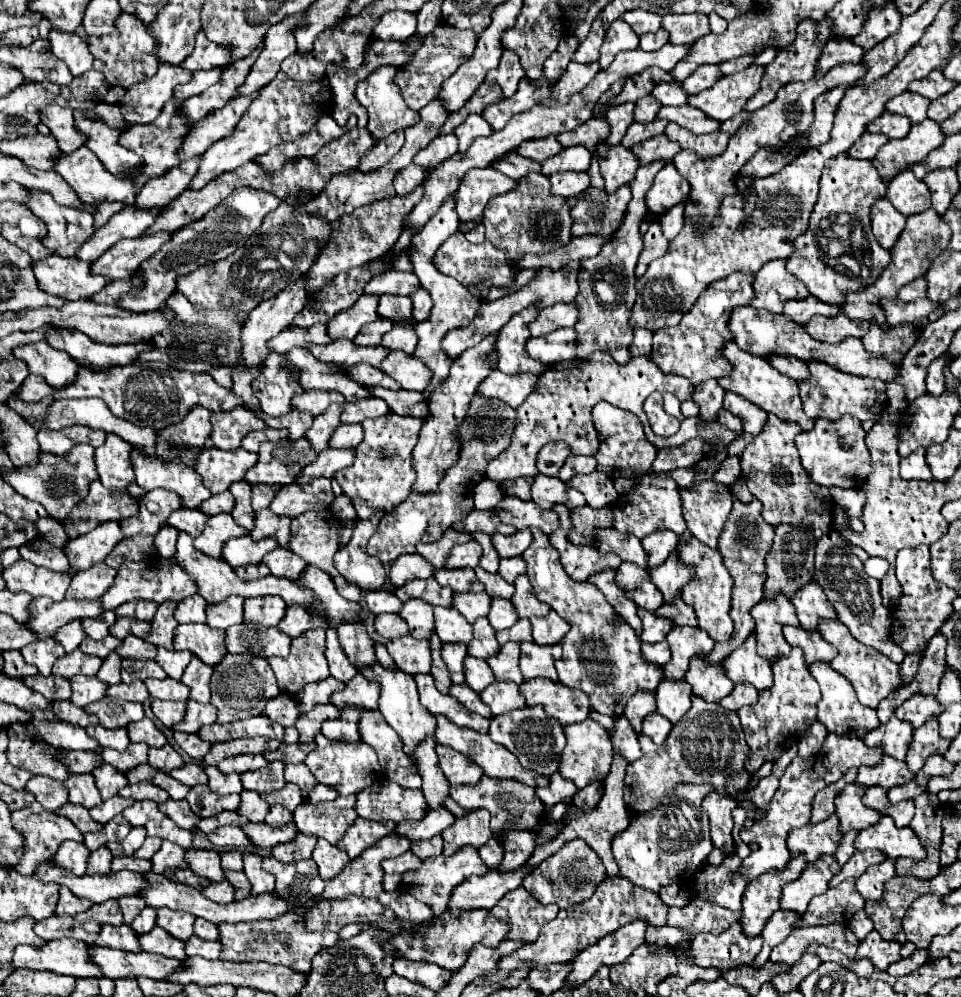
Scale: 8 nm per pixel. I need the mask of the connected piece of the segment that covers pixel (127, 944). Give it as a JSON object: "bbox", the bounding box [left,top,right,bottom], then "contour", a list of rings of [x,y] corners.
{"bbox":[95,925,141,951],"contour":[[[103,925],[95,945],[123,949],[123,951],[141,951],[139,935],[129,925],[117,925],[117,927],[115,925]]]}

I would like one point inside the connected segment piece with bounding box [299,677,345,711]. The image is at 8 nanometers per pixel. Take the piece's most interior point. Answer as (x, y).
(321, 692)

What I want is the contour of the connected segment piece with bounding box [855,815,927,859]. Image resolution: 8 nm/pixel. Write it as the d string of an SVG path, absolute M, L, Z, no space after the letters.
M883 815L877 825L863 829L855 839L855 847L859 851L879 849L887 853L889 859L923 859L927 855L927 849L923 841L917 837L917 833L913 833L911 827L897 827L893 817L889 815Z

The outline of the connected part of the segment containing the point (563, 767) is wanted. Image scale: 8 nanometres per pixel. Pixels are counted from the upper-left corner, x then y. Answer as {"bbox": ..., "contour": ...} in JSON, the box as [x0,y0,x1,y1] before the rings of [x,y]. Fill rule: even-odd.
{"bbox":[559,719,613,789],"contour":[[[585,719],[577,725],[567,725],[565,737],[567,737],[567,745],[559,759],[559,773],[565,779],[573,781],[577,785],[577,789],[583,789],[585,785],[603,777],[611,769],[613,745],[611,745],[611,739],[609,739],[609,733],[605,727],[601,727],[599,723],[595,723],[591,719]]]}

